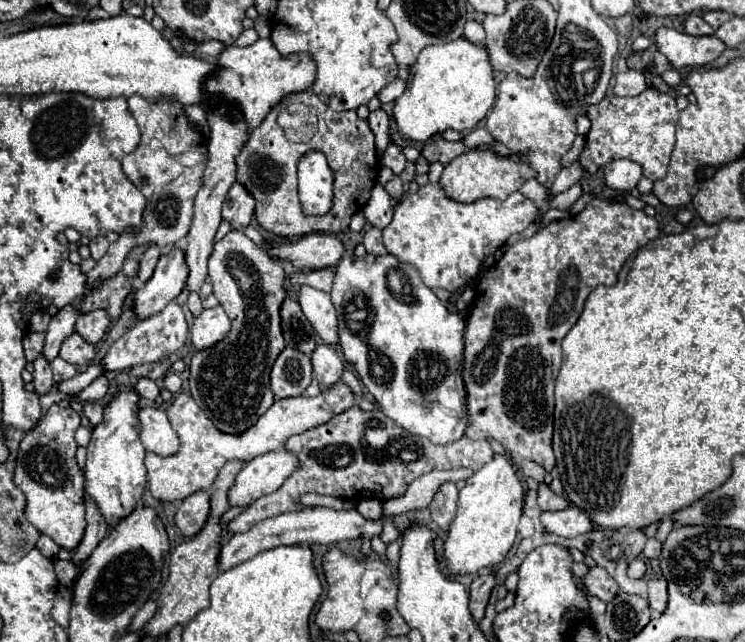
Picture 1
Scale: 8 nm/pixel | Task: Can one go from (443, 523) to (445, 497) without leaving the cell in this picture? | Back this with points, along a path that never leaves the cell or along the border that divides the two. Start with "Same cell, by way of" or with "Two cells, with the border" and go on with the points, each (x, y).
Same cell, by way of (447, 509)

